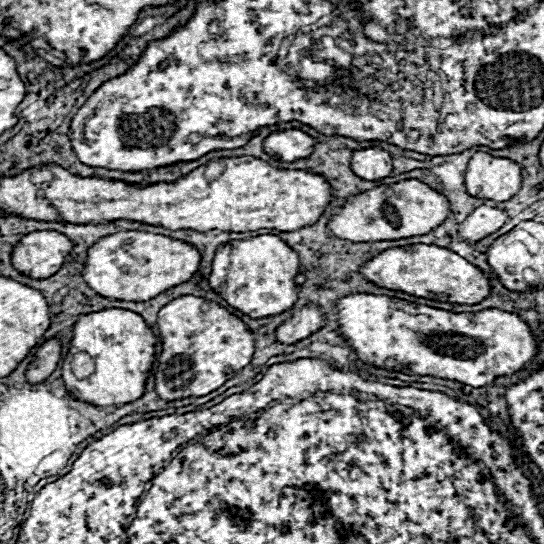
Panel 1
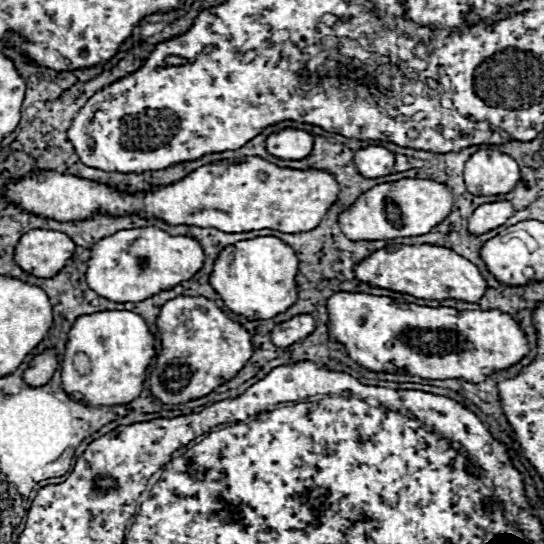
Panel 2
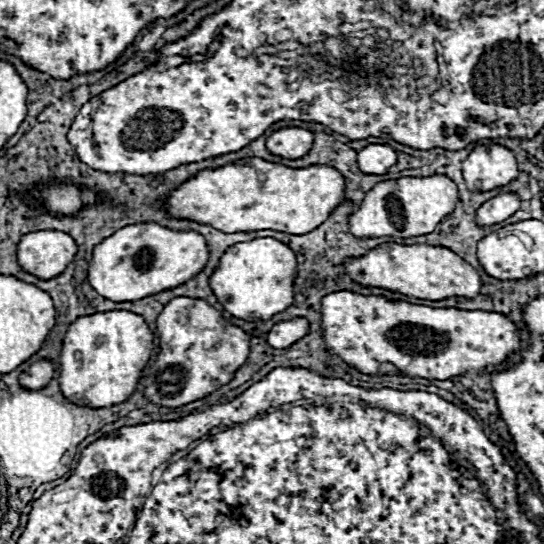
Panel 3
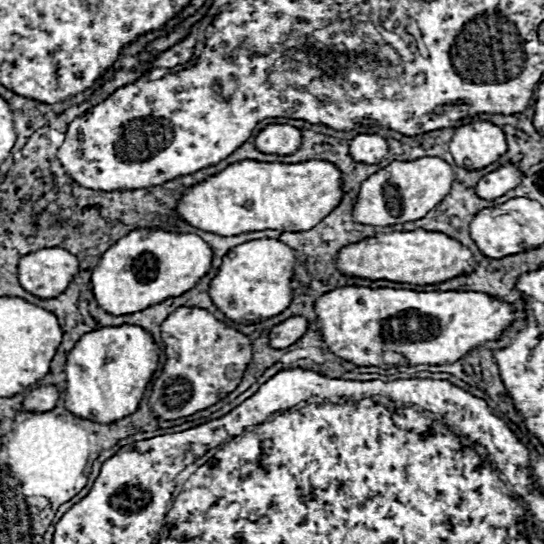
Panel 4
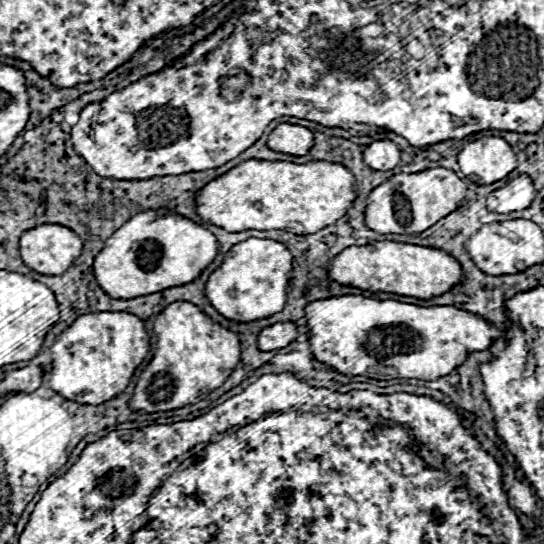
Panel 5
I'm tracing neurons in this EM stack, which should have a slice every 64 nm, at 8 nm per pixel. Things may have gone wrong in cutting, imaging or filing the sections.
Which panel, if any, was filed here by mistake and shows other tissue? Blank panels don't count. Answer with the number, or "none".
none

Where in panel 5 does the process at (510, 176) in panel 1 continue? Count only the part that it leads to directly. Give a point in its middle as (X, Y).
(487, 161)

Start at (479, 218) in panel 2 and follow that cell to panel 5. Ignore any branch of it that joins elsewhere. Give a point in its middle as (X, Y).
(517, 196)

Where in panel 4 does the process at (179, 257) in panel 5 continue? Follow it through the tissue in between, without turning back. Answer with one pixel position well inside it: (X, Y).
(147, 267)

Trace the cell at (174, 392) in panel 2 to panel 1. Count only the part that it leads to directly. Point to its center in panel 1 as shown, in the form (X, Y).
(203, 345)

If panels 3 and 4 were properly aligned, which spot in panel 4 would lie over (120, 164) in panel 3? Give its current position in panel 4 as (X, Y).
(111, 178)

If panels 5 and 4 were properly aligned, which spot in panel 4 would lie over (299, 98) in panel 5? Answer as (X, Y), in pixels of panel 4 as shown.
(283, 96)

